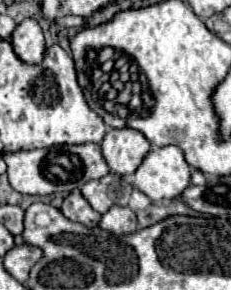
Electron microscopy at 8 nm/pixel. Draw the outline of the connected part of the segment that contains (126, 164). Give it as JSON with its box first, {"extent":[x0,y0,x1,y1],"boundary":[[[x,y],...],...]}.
{"extent":[102,128,150,176],"boundary":[[[110,128],[102,140],[102,154],[110,170],[118,176],[134,174],[144,156],[150,150],[150,142],[132,128]]]}

